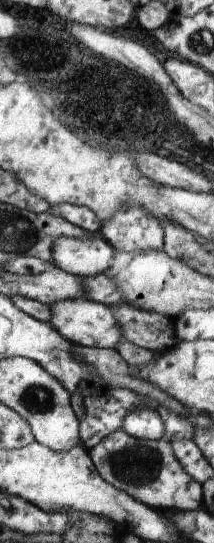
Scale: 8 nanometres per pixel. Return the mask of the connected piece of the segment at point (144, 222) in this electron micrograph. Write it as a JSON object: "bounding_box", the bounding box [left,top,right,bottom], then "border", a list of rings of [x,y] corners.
{"bounding_box":[100,205,165,251],"border":[[[140,205],[121,208],[102,224],[100,234],[116,251],[162,250],[165,245],[163,223]]]}

